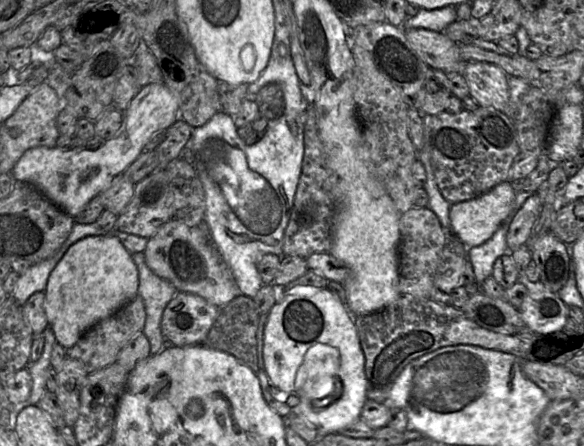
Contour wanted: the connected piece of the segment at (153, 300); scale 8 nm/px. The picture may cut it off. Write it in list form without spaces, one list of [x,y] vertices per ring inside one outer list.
[[[134,253],[132,259],[138,270],[138,295],[143,300],[146,313],[143,334],[150,343],[151,355],[155,355],[167,344],[161,331],[161,318],[165,307],[178,291],[147,266],[144,253]]]

